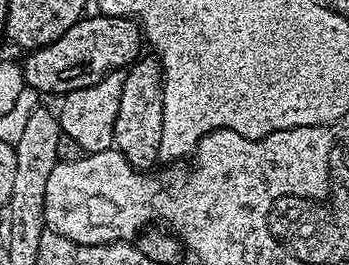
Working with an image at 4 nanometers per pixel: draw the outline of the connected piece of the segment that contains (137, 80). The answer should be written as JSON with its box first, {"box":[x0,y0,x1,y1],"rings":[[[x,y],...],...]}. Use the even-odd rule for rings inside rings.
{"box":[114,57,164,168],"rings":[[[140,57],[126,71],[122,86],[120,109],[114,123],[114,147],[138,168],[149,168],[161,153],[163,142],[164,106],[163,71],[158,59]]]}

